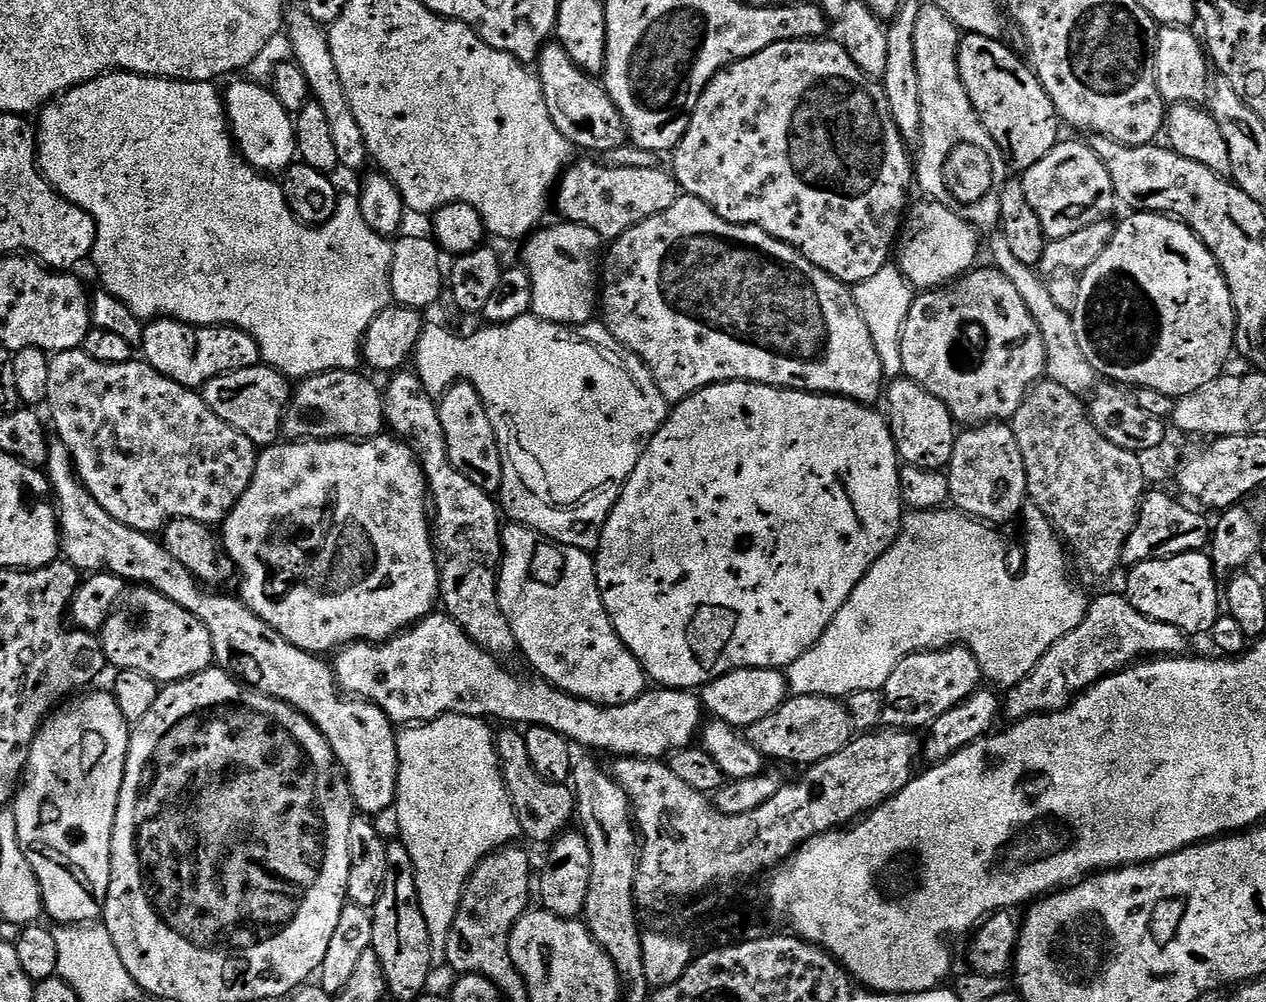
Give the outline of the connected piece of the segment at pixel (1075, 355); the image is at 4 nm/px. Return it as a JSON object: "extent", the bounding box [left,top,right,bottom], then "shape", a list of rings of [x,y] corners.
{"extent":[988,230,1098,396],"shape":[[[999,230],[989,233],[990,240],[988,246],[990,254],[994,261],[993,265],[997,271],[1000,271],[1004,277],[1014,283],[1014,288],[1021,295],[1027,309],[1030,310],[1031,317],[1038,323],[1039,333],[1042,334],[1043,345],[1046,346],[1047,366],[1045,373],[1047,377],[1058,382],[1072,393],[1084,396],[1089,388],[1093,389],[1098,380],[1098,374],[1090,362],[1087,362],[1086,356],[1082,354],[1082,348],[1078,345],[1077,332],[1074,330],[1074,324],[1071,315],[1059,309],[1055,305],[1054,298],[1051,297],[1047,283],[1043,277],[1033,268],[1019,262],[1011,251],[1007,243],[1006,234]]]}

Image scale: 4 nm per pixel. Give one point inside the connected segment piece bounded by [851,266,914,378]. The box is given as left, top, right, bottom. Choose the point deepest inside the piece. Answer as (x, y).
(884, 301)

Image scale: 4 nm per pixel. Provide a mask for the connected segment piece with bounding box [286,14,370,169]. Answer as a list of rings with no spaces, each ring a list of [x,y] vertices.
[[[300,14],[297,20],[289,19],[286,24],[286,36],[292,39],[294,63],[306,74],[306,82],[310,82],[312,100],[326,110],[326,119],[330,121],[330,131],[334,134],[334,146],[338,149],[338,158],[346,169],[360,168],[369,163],[368,147],[362,138],[362,130],[358,126],[358,118],[354,118],[354,110],[350,110],[350,102],[346,98],[346,90],[342,86],[342,78],[338,74],[338,66],[334,66],[332,51],[328,45],[327,31],[307,14]]]

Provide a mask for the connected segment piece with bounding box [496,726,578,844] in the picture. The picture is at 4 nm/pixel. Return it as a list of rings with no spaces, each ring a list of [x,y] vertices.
[[[512,726],[501,727],[496,732],[496,752],[500,755],[500,768],[504,771],[504,781],[512,799],[514,810],[518,814],[520,831],[529,836],[536,844],[555,842],[569,831],[572,819],[577,819],[578,805],[573,789],[568,784],[555,784],[543,780],[535,772],[530,762],[530,754],[526,754],[524,732]]]

